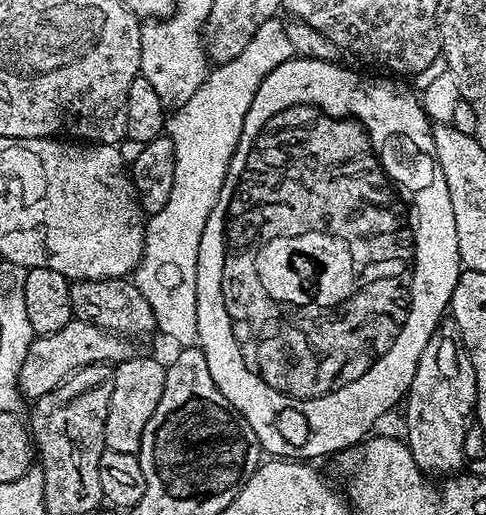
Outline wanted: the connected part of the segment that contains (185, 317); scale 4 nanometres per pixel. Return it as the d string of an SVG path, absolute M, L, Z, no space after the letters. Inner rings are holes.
M279 17L266 20L258 32L250 39L250 44L242 48L239 56L234 56L226 64L209 69L208 78L182 104L182 108L171 111L166 118L166 136L174 144L174 184L170 188L170 200L158 213L147 219L144 232L144 251L134 271L134 281L138 292L146 296L146 304L154 312L156 330L164 333L177 347L195 346L198 342L198 300L196 299L196 265L198 264L198 244L202 240L202 228L206 228L206 220L210 220L210 212L214 204L218 204L218 192L222 192L222 184L226 180L226 172L230 168L230 160L236 151L238 140L242 136L242 124L246 120L246 112L250 112L250 104L266 76L294 55L290 46L290 36L286 36L286 25Z

